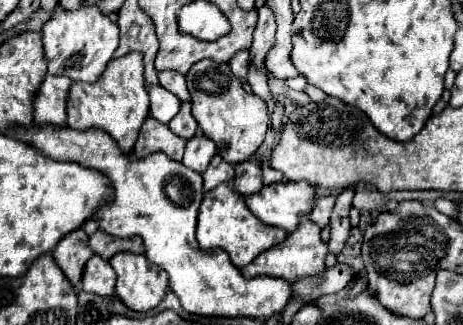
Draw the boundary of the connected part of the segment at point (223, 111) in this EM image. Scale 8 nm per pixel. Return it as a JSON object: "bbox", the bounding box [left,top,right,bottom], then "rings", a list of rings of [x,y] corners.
{"bbox":[187,60,269,164],"rings":[[[201,60],[187,72],[187,88],[191,92],[191,114],[197,120],[203,136],[207,136],[209,140],[217,144],[217,154],[229,164],[241,164],[249,160],[257,152],[257,148],[263,144],[263,138],[269,126],[267,104],[259,96],[245,92],[241,88],[241,82],[233,76],[227,64],[215,64],[211,60]]]}

